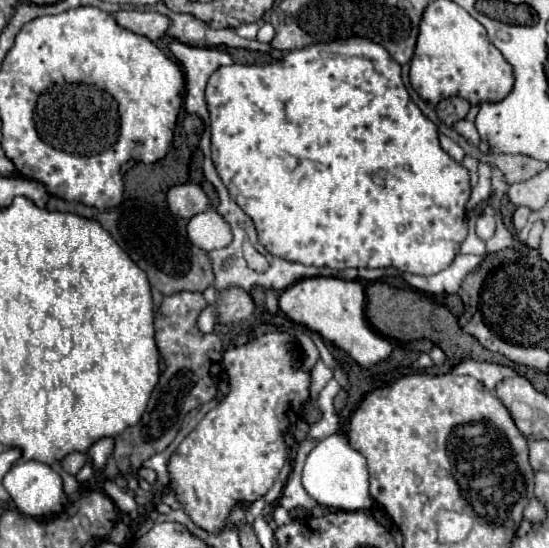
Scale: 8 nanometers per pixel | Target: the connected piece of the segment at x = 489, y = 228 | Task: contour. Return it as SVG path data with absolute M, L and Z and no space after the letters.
M483 214L479 220L477 220L477 234L483 238L483 240L489 240L495 232L495 218L493 216L487 216Z

